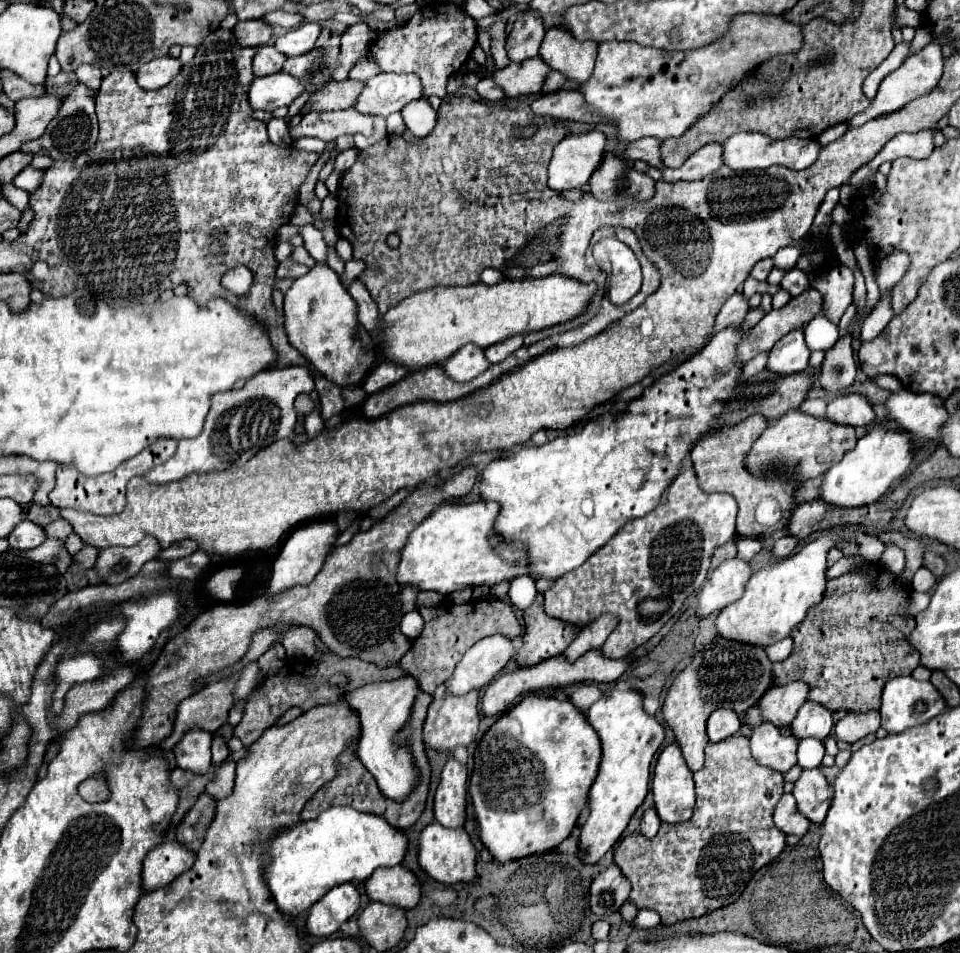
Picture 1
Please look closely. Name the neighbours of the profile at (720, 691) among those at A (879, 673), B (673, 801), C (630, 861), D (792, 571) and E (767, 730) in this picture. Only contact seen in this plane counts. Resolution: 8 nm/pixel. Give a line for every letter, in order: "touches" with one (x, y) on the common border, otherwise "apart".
A: touches (771, 674)
B: touches (683, 757)
C: touches (704, 758)
D: touches (740, 642)
E: apart

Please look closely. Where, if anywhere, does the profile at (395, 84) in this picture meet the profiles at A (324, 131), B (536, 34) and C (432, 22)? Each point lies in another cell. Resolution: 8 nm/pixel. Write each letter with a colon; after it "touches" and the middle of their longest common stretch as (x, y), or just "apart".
A: touches (362, 112)
B: apart
C: touches (409, 73)

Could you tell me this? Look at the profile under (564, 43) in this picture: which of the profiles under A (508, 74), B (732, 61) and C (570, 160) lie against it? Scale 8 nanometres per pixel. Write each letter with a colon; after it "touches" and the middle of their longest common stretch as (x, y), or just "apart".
A: touches (545, 62)
B: touches (594, 65)
C: apart

